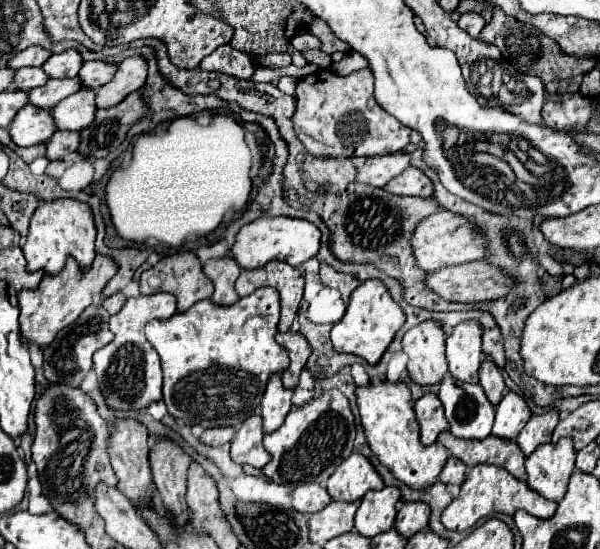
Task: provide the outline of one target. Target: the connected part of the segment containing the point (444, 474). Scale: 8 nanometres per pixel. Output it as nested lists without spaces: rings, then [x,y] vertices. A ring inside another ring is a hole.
[[[449,457],[447,467],[441,471],[439,481],[445,485],[461,485],[465,481],[465,475],[467,475],[467,467],[463,463],[457,463],[457,459]]]

